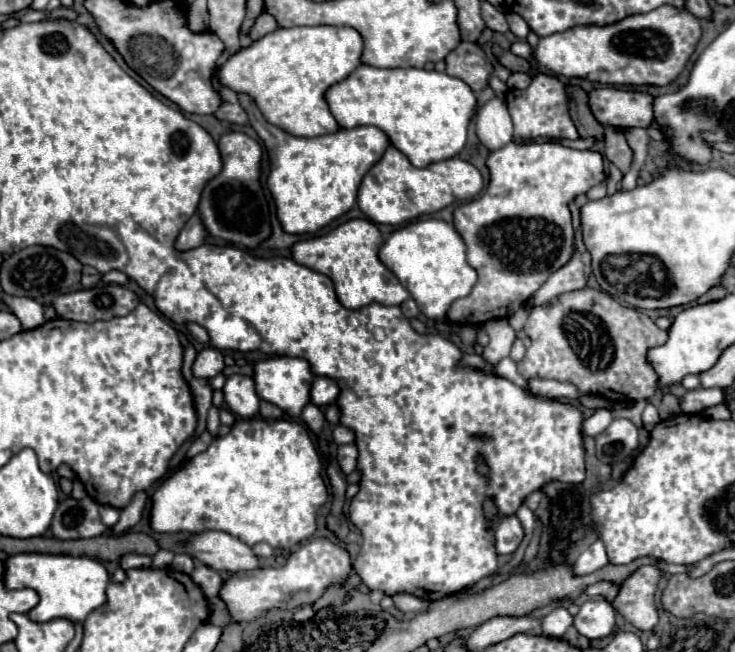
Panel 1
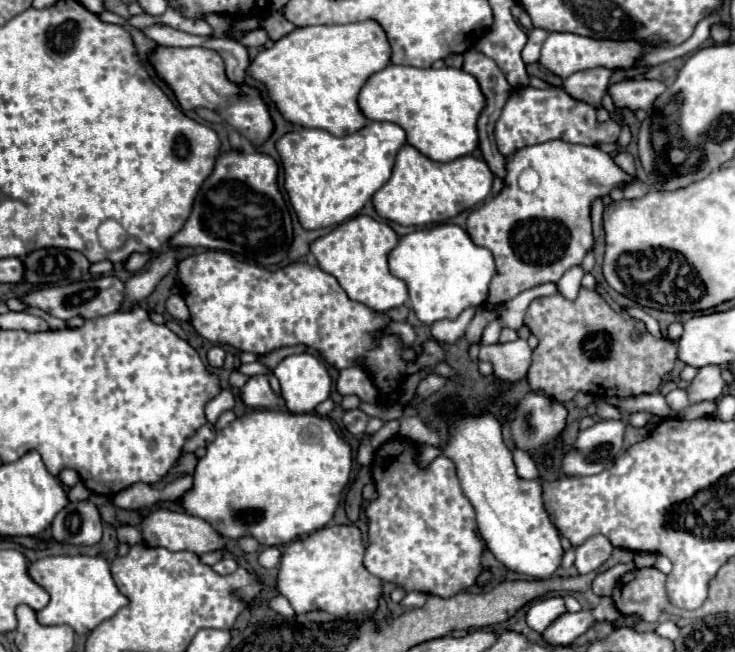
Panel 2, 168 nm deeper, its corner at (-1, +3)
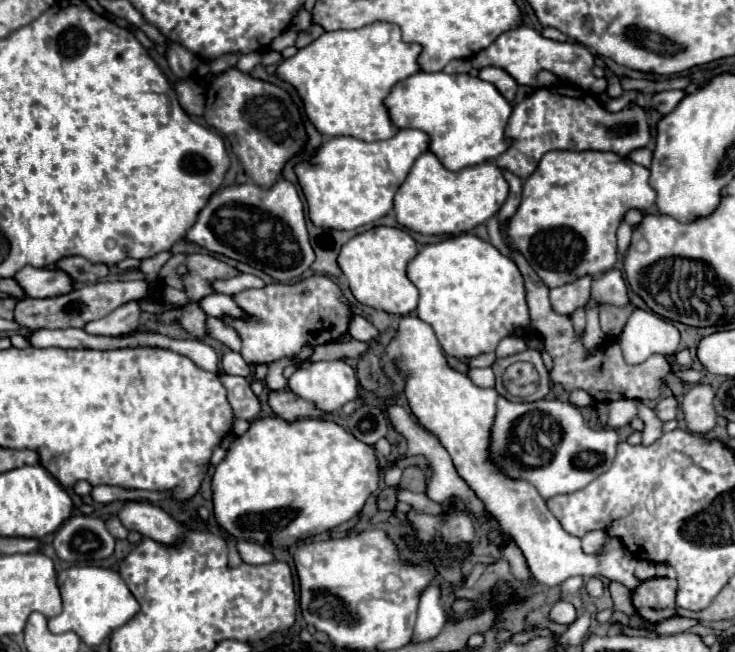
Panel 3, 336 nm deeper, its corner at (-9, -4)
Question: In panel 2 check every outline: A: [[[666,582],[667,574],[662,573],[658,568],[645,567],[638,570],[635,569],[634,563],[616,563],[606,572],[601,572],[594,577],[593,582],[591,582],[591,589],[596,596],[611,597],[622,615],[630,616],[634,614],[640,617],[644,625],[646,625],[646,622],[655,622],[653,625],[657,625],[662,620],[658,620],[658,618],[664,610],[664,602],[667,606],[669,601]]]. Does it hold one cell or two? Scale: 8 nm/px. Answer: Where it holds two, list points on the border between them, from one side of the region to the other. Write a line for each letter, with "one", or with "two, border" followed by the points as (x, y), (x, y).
A: two, border (635, 569), (631, 569), (617, 581), (610, 594), (611, 596)

